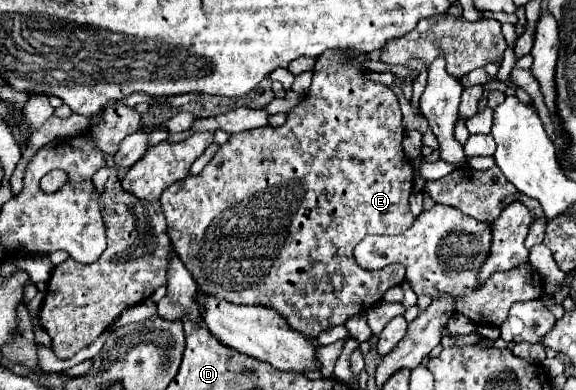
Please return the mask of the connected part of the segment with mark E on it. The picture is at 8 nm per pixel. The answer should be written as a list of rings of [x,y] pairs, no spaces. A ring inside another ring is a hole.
[[[326,50],[314,64],[314,80],[312,80],[310,90],[304,94],[304,100],[288,112],[286,122],[282,126],[278,126],[278,128],[264,126],[264,128],[254,128],[248,132],[232,134],[230,142],[220,146],[216,156],[206,164],[206,168],[198,176],[188,176],[162,192],[160,202],[162,202],[166,222],[168,222],[168,236],[174,244],[176,252],[180,254],[182,262],[186,264],[186,268],[190,270],[194,280],[198,282],[202,294],[214,296],[218,300],[228,300],[232,304],[260,304],[260,306],[274,308],[276,312],[280,312],[288,320],[288,324],[292,328],[296,328],[308,336],[318,336],[328,326],[344,324],[350,316],[368,310],[372,304],[382,300],[382,296],[388,288],[404,282],[406,272],[404,272],[402,264],[390,264],[382,270],[368,272],[368,270],[362,270],[352,256],[354,246],[366,234],[404,234],[414,222],[414,216],[408,206],[408,198],[410,198],[412,186],[414,186],[414,168],[402,150],[404,126],[402,126],[400,102],[390,86],[378,84],[378,82],[372,82],[366,78],[366,70],[362,68],[362,64],[366,60],[368,58],[364,54],[350,58],[348,52]]]

